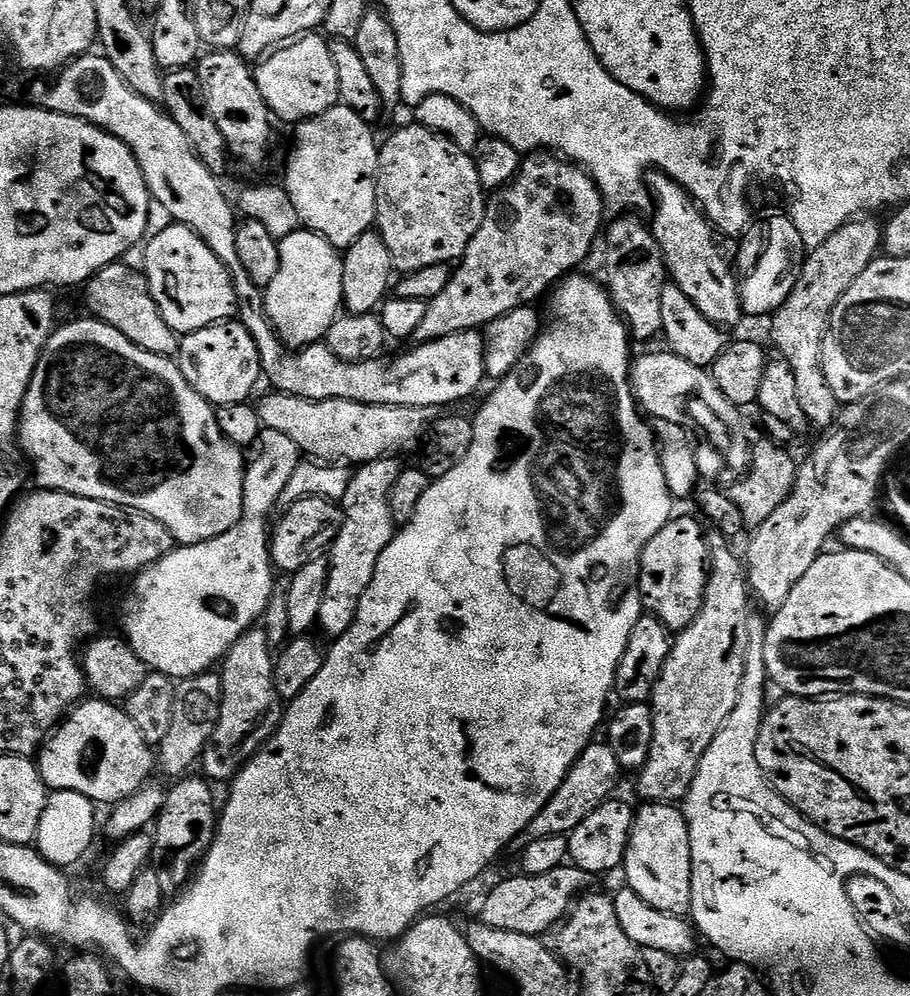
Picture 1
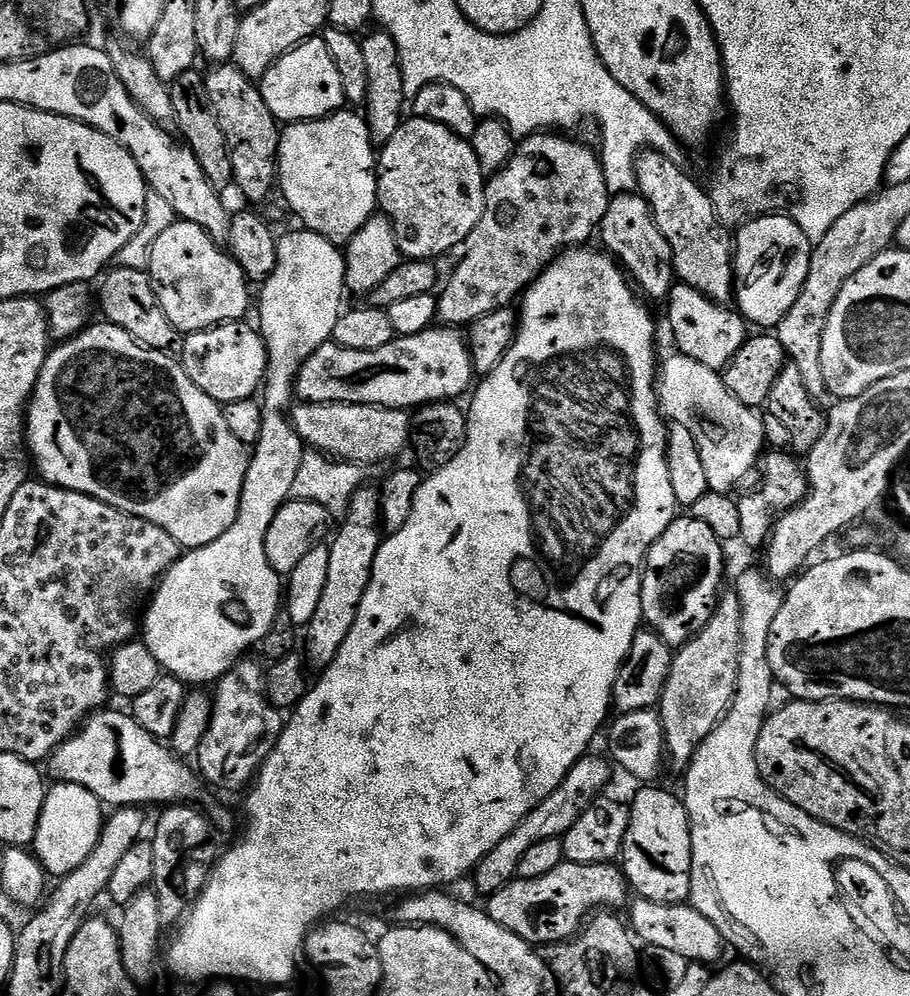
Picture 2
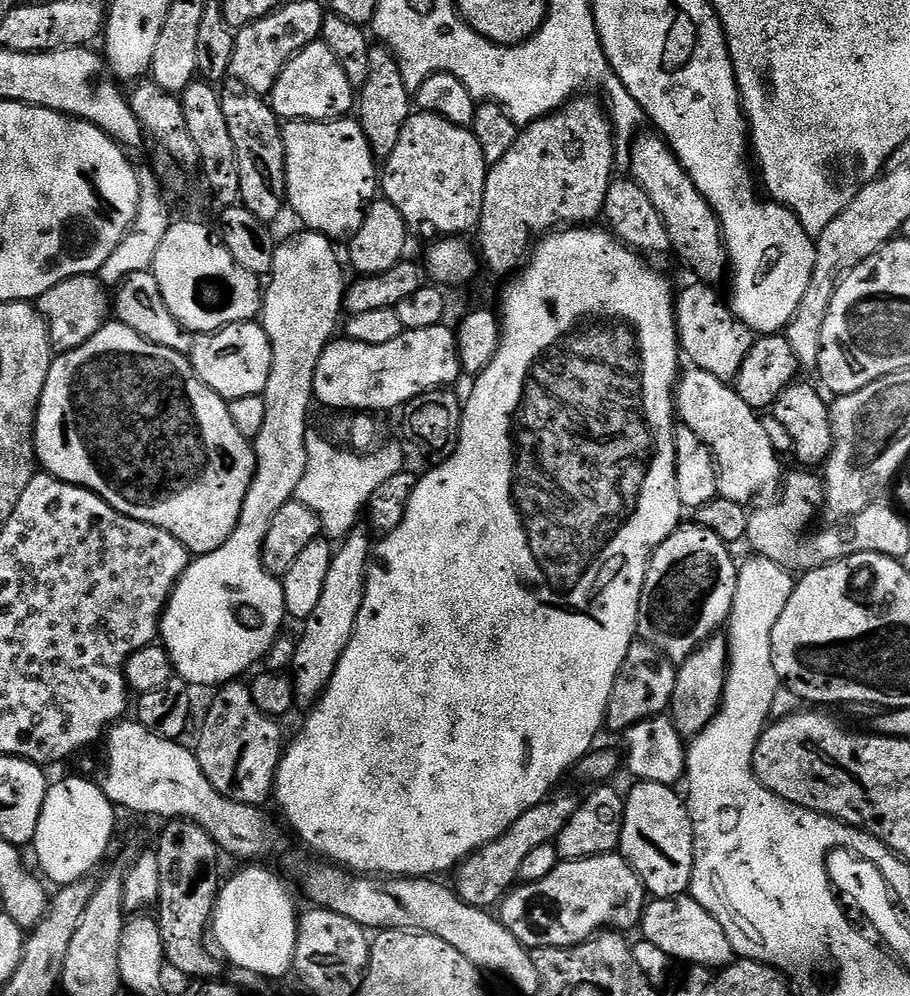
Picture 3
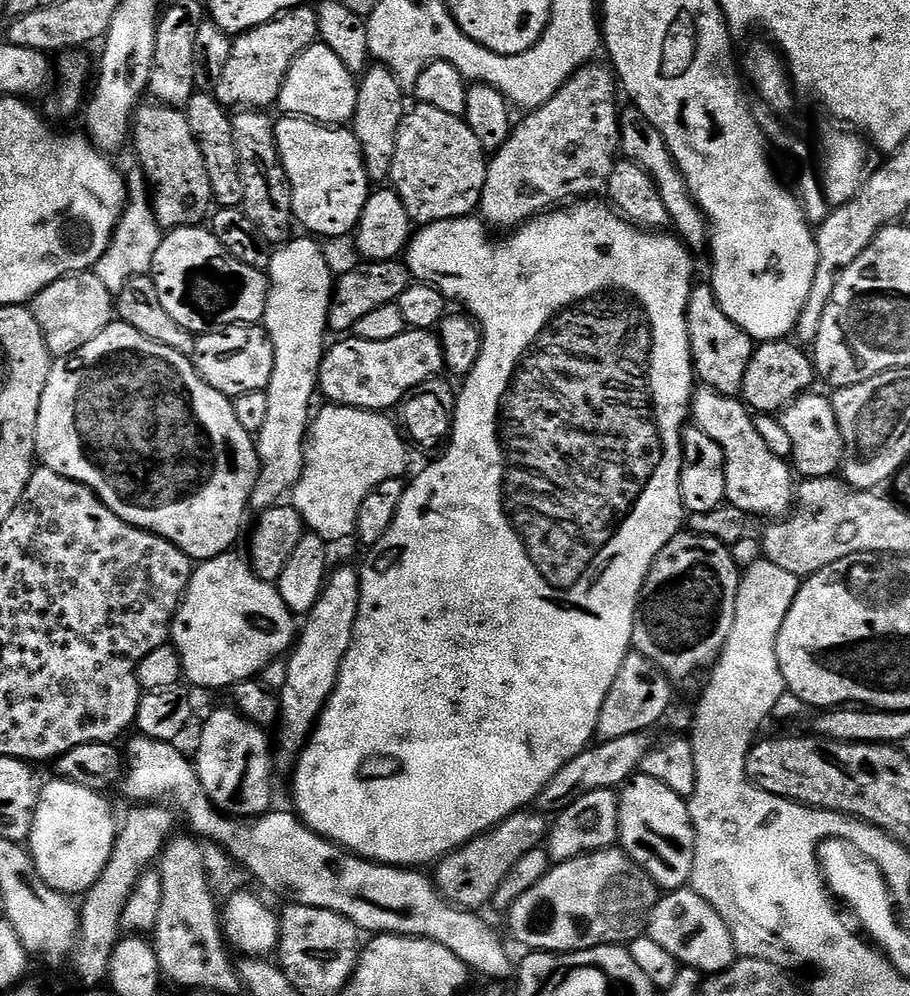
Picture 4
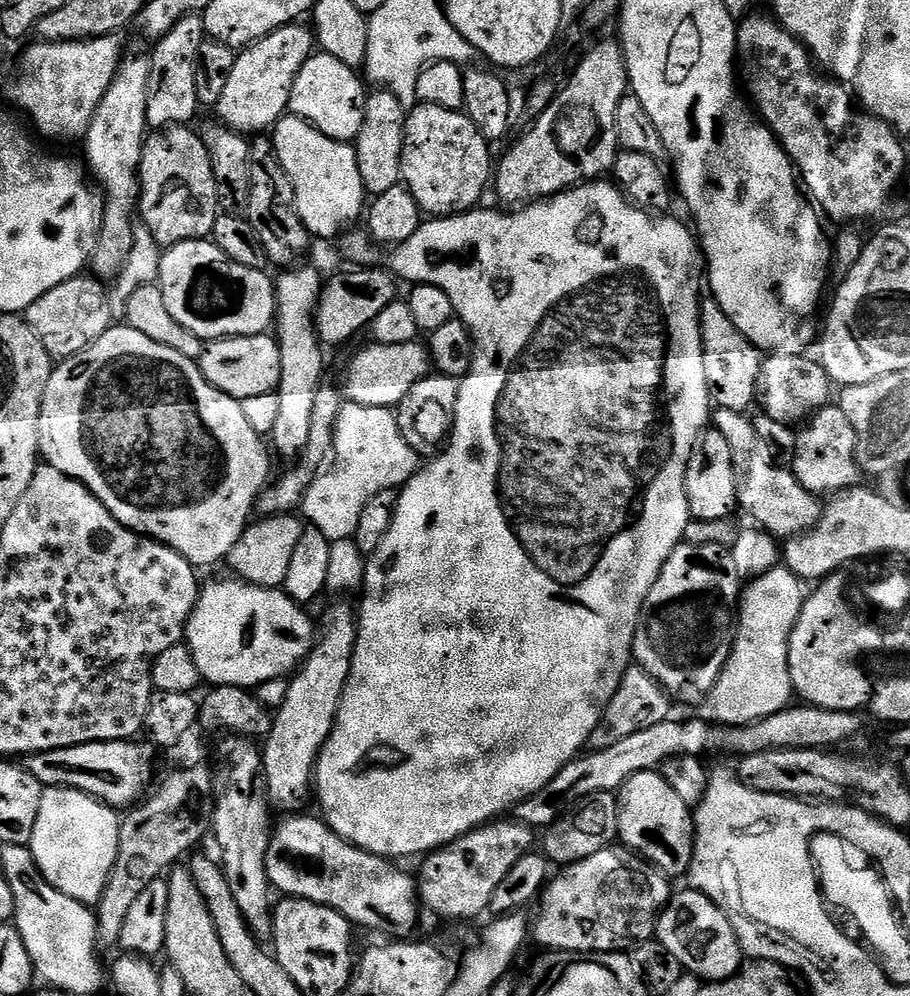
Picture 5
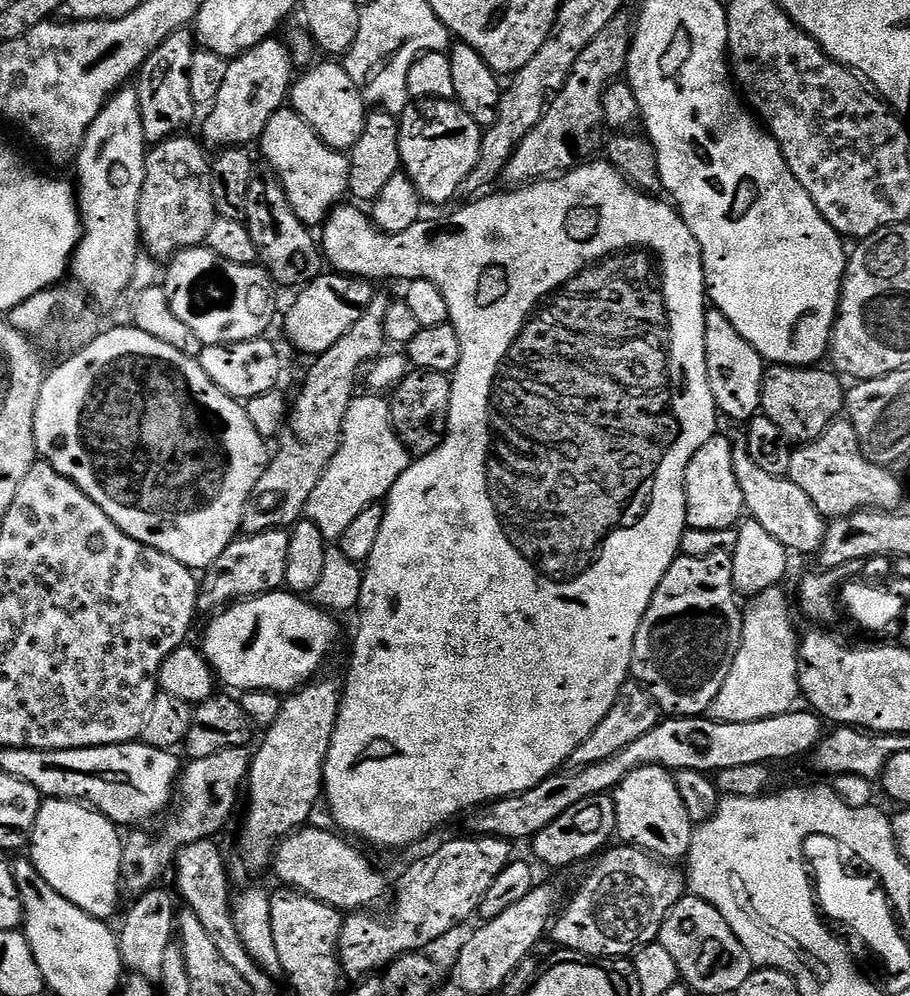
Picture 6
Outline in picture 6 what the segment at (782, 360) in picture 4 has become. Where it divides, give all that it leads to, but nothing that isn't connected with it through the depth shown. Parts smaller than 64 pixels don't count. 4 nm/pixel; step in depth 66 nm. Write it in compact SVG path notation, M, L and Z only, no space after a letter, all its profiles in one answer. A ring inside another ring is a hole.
M774 364L764 373L760 412L770 418L770 422L782 430L784 439L793 445L816 440L834 421L841 419L845 411L846 384L840 381L843 379L835 371L825 368L791 368L788 364Z

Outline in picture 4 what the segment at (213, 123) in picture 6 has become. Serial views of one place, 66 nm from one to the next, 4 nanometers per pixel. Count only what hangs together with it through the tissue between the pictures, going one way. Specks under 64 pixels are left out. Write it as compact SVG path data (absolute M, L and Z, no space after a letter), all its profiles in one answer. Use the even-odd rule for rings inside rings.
M305 6L289 12L282 12L270 22L254 30L235 37L230 50L230 62L226 62L226 71L222 73L222 82L214 90L221 104L233 106L240 104L244 110L268 110L279 101L280 91L286 74L298 58L311 44L318 40L318 18L316 8Z

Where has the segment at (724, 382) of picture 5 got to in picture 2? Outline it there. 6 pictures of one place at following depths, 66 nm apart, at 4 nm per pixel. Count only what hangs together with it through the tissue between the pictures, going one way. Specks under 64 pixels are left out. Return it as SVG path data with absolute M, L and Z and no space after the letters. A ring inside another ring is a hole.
M679 282L673 284L671 292L668 293L666 307L668 307L668 324L672 327L673 338L676 339L675 351L686 358L694 358L694 362L702 362L702 366L710 366L710 370L715 372L723 373L734 358L734 354L742 350L742 346L749 338L750 325L739 311L717 304L685 284Z

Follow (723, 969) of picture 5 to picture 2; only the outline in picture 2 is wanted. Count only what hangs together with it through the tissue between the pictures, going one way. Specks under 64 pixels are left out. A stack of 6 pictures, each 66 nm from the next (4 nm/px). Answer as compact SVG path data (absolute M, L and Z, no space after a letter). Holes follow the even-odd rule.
M633 899L632 920L630 928L633 933L647 946L662 946L662 950L675 950L690 962L711 965L712 960L726 952L726 941L722 934L698 909L682 904L659 904L649 900Z

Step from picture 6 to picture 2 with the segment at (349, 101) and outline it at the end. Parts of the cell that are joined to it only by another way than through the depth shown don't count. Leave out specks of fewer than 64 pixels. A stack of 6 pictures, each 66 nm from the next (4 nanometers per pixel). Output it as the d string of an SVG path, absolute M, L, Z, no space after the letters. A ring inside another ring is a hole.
M313 38L310 40L304 40L301 44L292 48L286 53L286 55L280 59L276 64L270 66L270 70L259 81L258 87L262 98L266 102L266 106L270 106L270 114L276 116L277 121L280 122L299 122L301 120L321 120L324 116L331 116L334 112L339 112L345 107L346 101L344 99L344 91L342 90L342 77L338 75L338 66L334 66L334 58L330 58L330 50L326 50L326 42L323 38Z

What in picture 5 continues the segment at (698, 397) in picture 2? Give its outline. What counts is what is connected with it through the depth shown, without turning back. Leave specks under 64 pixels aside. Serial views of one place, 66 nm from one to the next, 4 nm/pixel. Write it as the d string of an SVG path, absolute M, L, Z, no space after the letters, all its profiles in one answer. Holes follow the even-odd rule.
M716 408L714 427L730 446L732 473L736 475L736 502L753 516L755 523L777 538L791 538L808 531L820 520L822 504L807 492L787 467L774 462L771 451L758 438L755 423L742 412Z

